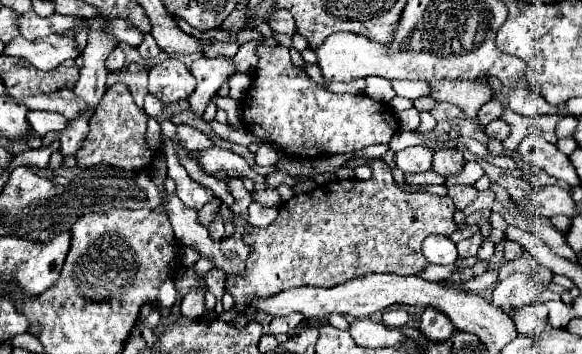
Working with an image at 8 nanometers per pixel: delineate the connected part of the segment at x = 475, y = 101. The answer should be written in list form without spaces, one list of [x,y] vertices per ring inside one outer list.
[[[449,79],[433,81],[431,97],[437,101],[449,101],[457,105],[465,113],[465,117],[475,123],[475,127],[479,127],[482,132],[485,131],[485,125],[479,123],[477,113],[481,105],[491,99],[491,89],[487,85],[475,81],[449,81]]]

